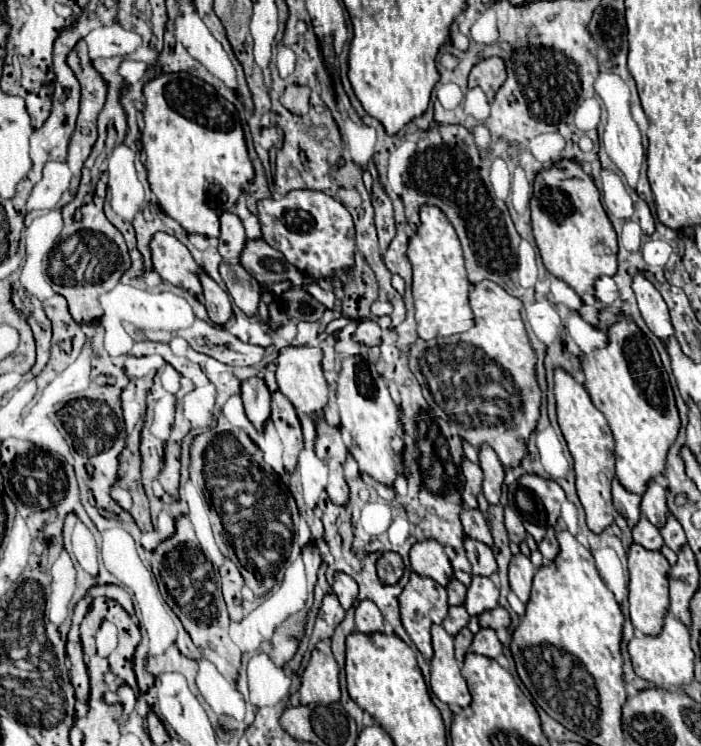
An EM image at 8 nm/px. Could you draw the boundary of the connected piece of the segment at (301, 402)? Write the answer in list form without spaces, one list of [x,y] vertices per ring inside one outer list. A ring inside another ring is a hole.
[[[287,345],[279,351],[277,357],[277,385],[279,391],[295,405],[295,409],[307,413],[307,415],[315,415],[319,413],[325,405],[327,405],[327,381],[323,377],[323,369],[321,369],[321,349],[317,347],[309,347],[309,345]]]

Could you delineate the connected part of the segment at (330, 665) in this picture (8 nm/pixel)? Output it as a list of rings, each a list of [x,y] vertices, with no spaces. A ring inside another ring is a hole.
[[[319,641],[311,651],[311,659],[301,677],[301,705],[309,703],[333,703],[339,701],[339,667],[331,653],[329,641]]]

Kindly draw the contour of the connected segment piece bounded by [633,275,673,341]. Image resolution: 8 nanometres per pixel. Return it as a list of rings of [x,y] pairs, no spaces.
[[[643,275],[633,277],[633,291],[637,295],[639,311],[647,323],[647,327],[661,337],[663,341],[673,335],[673,325],[669,319],[669,309],[661,297],[661,293],[647,281]]]

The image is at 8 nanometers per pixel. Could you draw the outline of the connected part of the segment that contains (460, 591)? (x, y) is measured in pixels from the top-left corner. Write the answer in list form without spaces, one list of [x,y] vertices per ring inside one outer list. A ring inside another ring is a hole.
[[[451,579],[445,589],[447,589],[447,595],[449,595],[449,605],[463,605],[467,589],[465,589],[465,585],[461,581]]]

